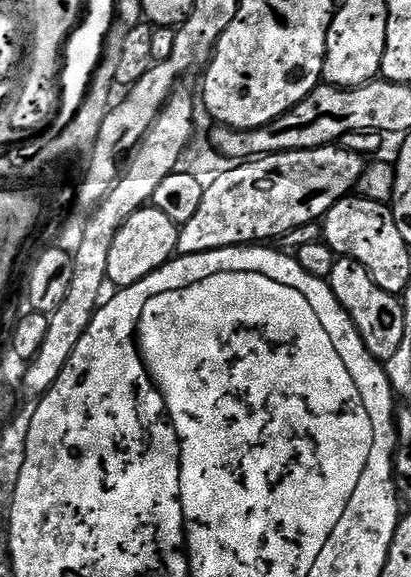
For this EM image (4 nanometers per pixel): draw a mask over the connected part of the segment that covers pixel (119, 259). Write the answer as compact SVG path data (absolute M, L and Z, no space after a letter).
M146 205L131 213L127 221L115 233L115 241L111 241L111 257L107 261L107 280L110 284L114 283L114 288L130 287L143 277L155 273L164 263L177 255L179 245L180 226L171 221L171 217L159 213L152 205Z

